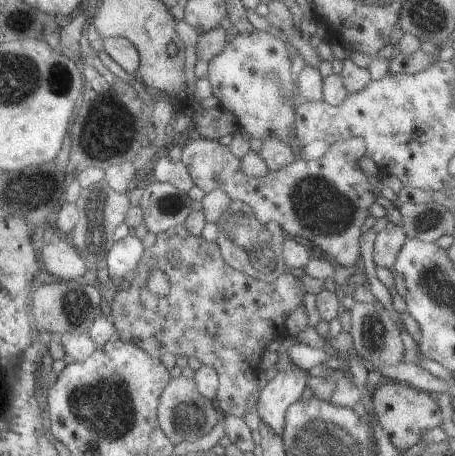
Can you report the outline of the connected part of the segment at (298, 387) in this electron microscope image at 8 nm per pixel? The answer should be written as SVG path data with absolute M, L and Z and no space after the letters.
M291 364L290 367L283 371L278 371L274 378L265 386L259 390L257 396L257 403L255 404L255 410L260 421L267 425L272 432L280 435L284 426L284 415L288 406L293 402L300 401L300 394L302 390L306 388L306 380L308 374L302 369L299 369L296 365Z

